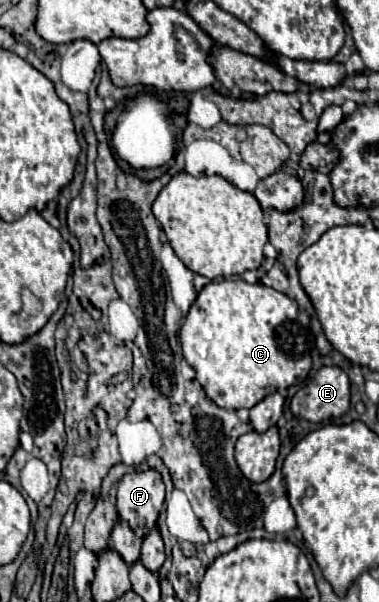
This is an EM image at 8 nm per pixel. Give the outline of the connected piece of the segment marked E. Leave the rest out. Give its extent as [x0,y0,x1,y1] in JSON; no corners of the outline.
[291,367,349,423]

